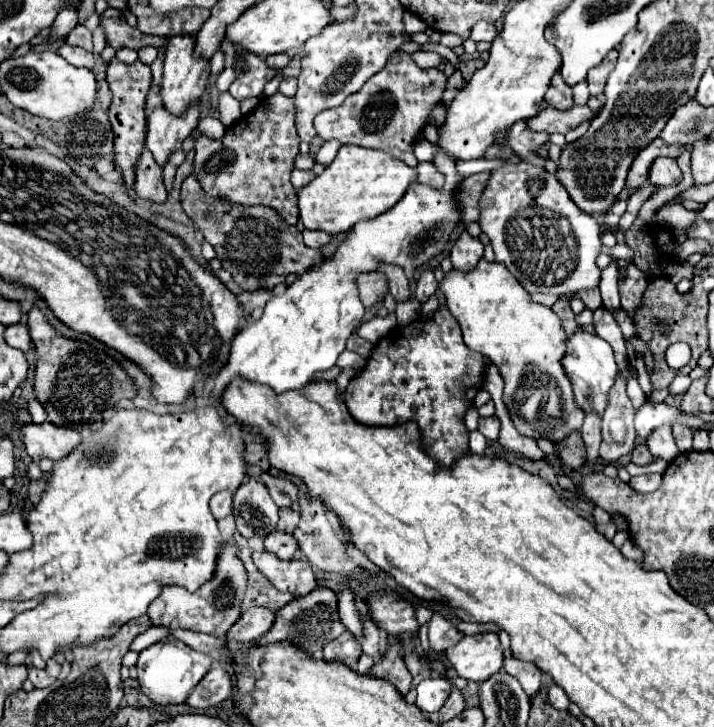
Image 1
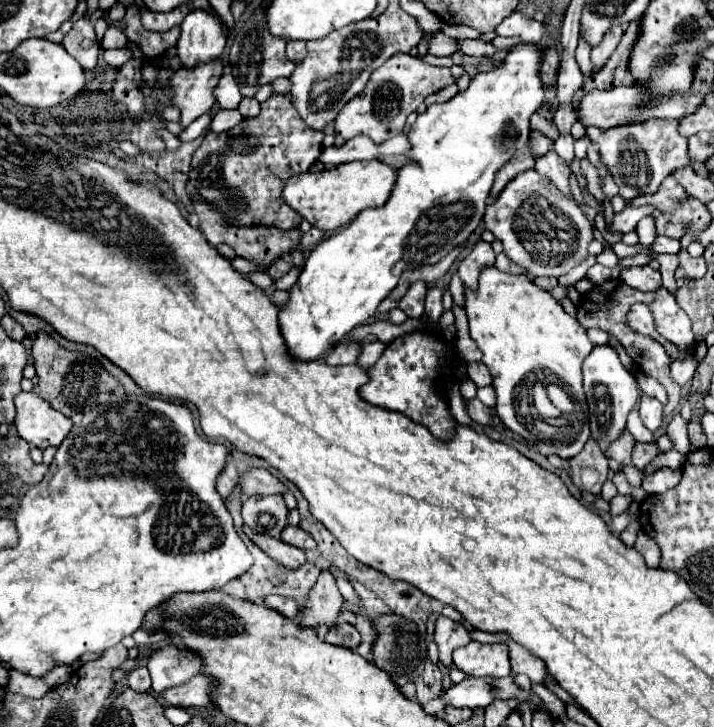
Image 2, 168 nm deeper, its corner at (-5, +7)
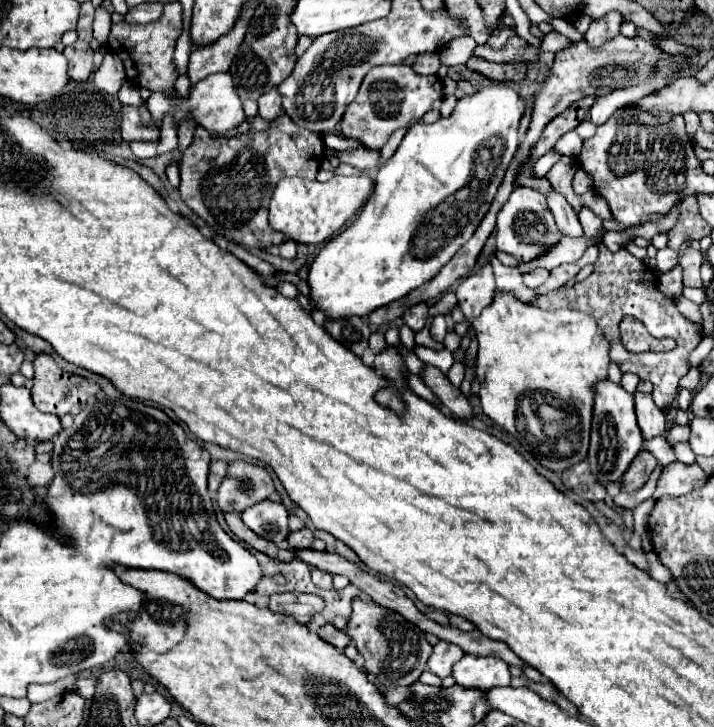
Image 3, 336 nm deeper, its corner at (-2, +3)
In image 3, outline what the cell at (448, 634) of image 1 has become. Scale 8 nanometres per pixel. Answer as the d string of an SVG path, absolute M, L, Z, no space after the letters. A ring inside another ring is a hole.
M438 642L432 650L432 656L428 658L428 670L436 674L438 678L446 678L452 672L452 664L458 662L464 656L460 646L448 644L448 642Z

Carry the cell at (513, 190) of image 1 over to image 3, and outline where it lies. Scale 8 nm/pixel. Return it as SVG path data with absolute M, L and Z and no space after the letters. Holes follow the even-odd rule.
M516 186L512 192L510 200L504 204L504 208L498 214L498 224L496 224L496 246L502 252L512 254L518 262L530 262L546 252L548 246L558 242L562 236L556 228L554 216L546 206L544 194L526 188L526 186Z

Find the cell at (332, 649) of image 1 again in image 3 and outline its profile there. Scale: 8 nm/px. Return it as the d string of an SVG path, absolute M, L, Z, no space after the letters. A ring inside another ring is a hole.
M332 624L320 626L320 628L318 628L318 636L320 636L322 640L326 640L328 644L336 646L340 652L342 652L342 650L348 646L348 642L350 642L350 636L348 636L346 632L340 632L340 630L336 630Z

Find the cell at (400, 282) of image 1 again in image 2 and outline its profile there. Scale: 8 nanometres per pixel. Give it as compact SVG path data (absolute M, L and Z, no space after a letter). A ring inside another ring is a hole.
M425 282L411 284L411 290L407 290L407 294L401 298L399 308L409 318L421 318L421 314L423 314L423 302L425 302L425 292L427 292L427 284Z

